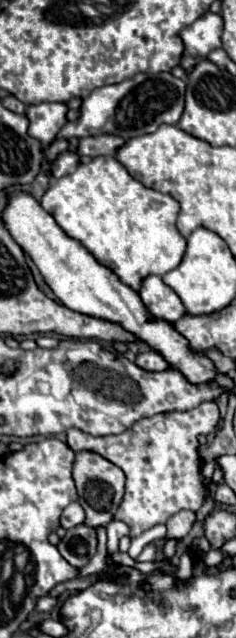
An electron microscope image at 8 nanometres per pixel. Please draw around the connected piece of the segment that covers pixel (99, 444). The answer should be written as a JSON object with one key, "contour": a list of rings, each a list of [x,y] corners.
{"contour":[[[208,403],[208,405],[198,405],[190,411],[172,411],[172,413],[160,413],[154,417],[144,417],[132,425],[132,429],[120,433],[120,435],[108,435],[108,437],[94,437],[88,435],[80,429],[70,429],[68,435],[68,447],[72,451],[92,451],[102,457],[106,457],[110,463],[118,465],[126,473],[128,481],[128,491],[124,495],[124,501],[120,509],[116,511],[116,519],[124,521],[130,525],[132,533],[130,537],[138,537],[142,531],[154,527],[156,523],[166,523],[174,513],[182,509],[192,509],[198,511],[202,507],[204,499],[204,479],[202,479],[202,457],[200,457],[200,443],[198,435],[210,435],[216,431],[216,425],[220,421],[218,407]]]}

